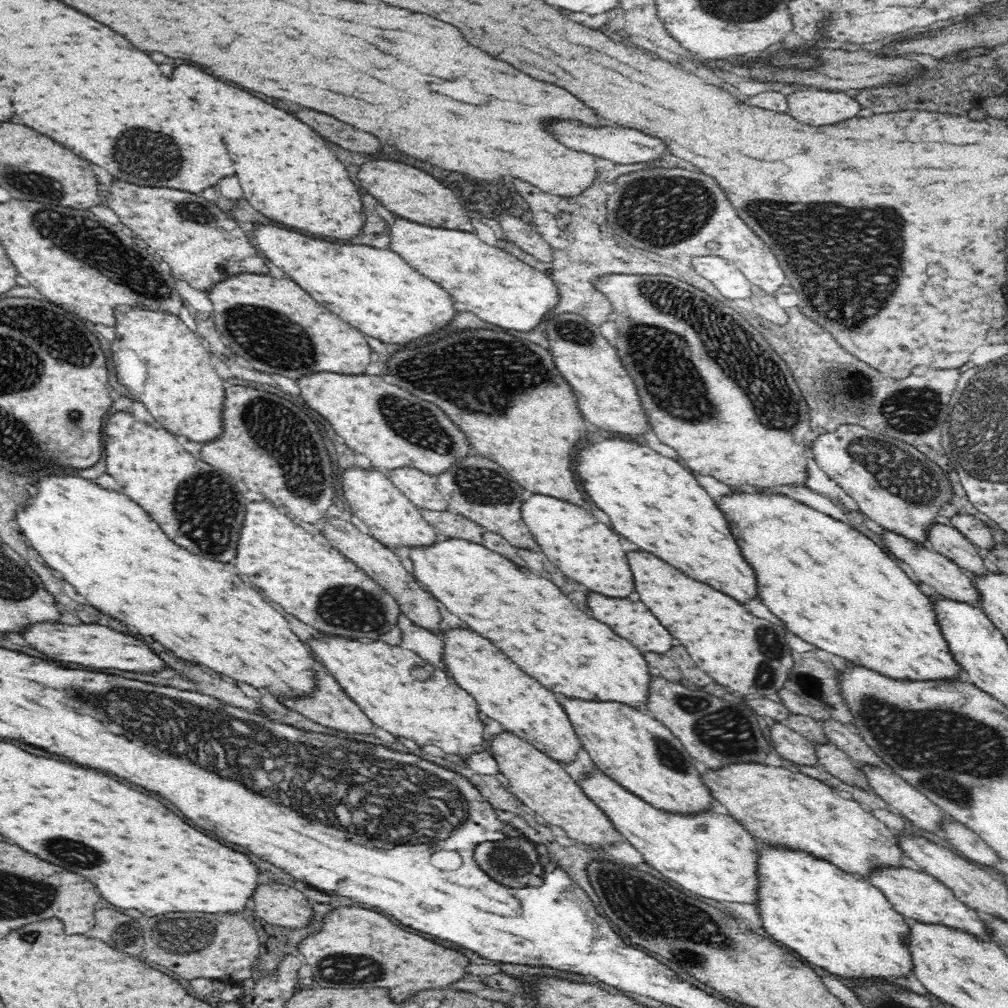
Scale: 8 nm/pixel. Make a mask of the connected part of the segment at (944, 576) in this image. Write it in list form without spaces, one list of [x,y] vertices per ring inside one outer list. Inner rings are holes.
[[[884,529],[881,536],[886,547],[894,557],[900,558],[903,564],[913,573],[918,581],[930,588],[935,594],[940,595],[947,600],[954,602],[963,602],[974,607],[982,605],[982,593],[978,592],[976,582],[972,579],[972,575],[964,572],[955,562],[952,562],[947,556],[936,552],[936,550],[928,550],[918,544],[915,544],[908,538],[904,538],[890,530]]]

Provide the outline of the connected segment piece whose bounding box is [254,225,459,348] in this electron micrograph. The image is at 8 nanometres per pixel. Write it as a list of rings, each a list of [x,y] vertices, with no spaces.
[[[274,226],[254,228],[256,245],[276,267],[320,305],[377,342],[410,346],[418,338],[444,332],[458,318],[454,297],[392,250],[339,244]]]

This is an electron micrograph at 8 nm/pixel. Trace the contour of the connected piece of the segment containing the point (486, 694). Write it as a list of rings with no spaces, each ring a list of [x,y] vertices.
[[[449,629],[441,637],[446,645],[444,663],[451,677],[474,696],[485,717],[500,722],[505,731],[523,738],[556,762],[572,764],[578,758],[583,743],[555,693],[524,674],[502,650],[476,632]]]

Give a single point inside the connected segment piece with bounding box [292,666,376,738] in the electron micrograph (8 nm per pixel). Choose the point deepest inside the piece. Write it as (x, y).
(330, 706)

